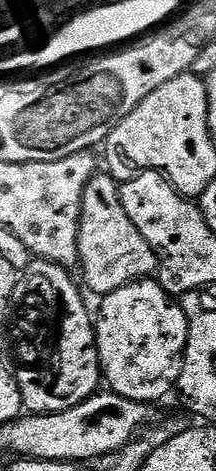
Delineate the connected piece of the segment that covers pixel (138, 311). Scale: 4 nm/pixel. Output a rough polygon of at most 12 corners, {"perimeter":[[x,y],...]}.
{"perimeter":[[153,278],[96,311],[105,386],[137,403],[178,386],[186,312]]}

